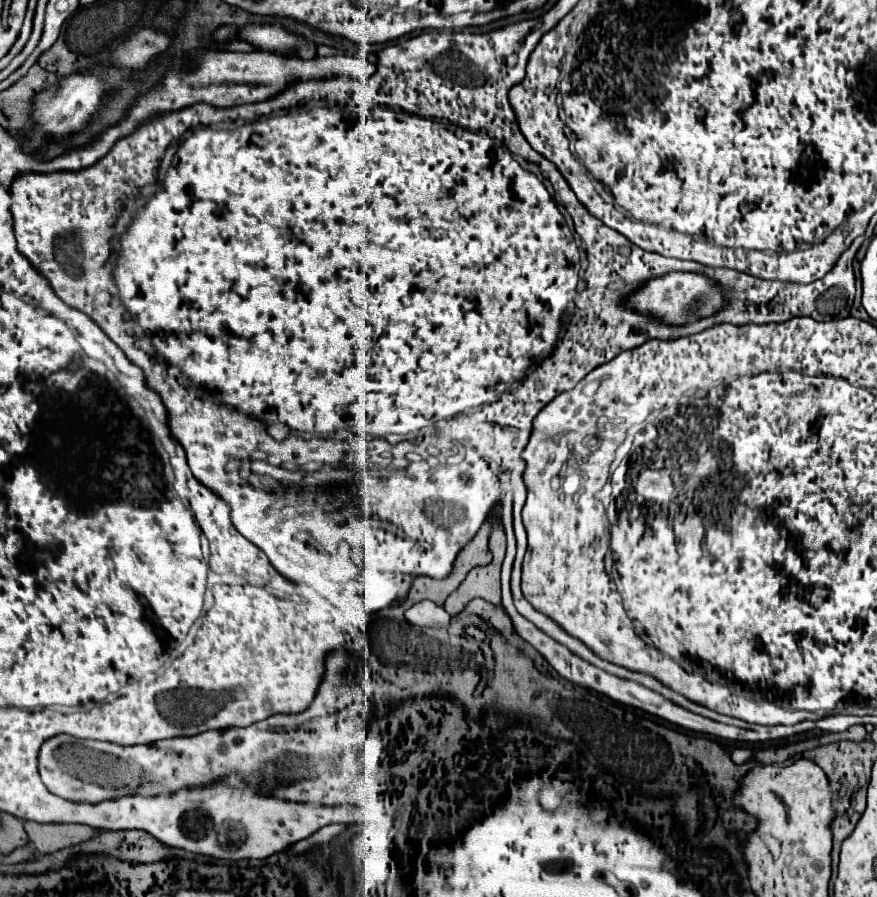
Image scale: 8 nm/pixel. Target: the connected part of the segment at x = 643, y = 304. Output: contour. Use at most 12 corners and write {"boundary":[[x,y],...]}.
{"boundary":[[701,274],[649,280],[631,306],[687,324],[721,308],[721,290]]}

